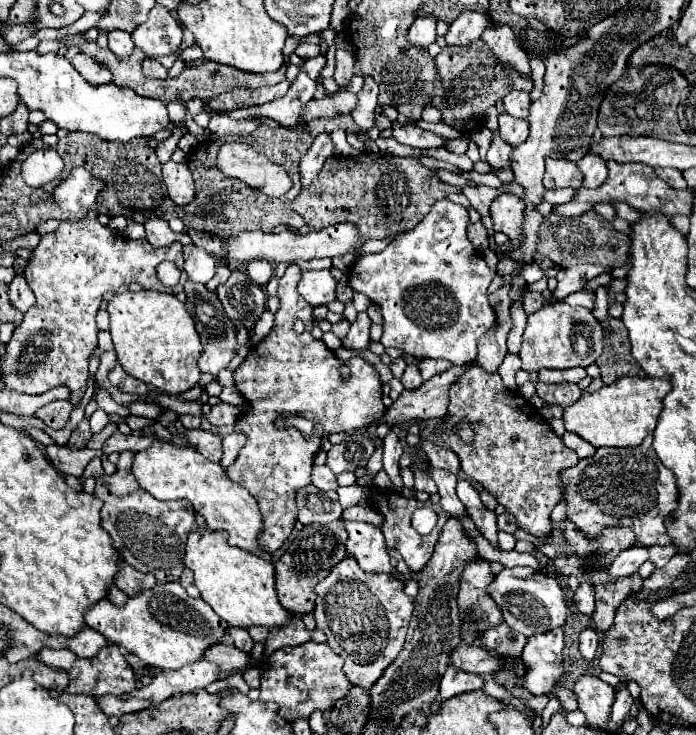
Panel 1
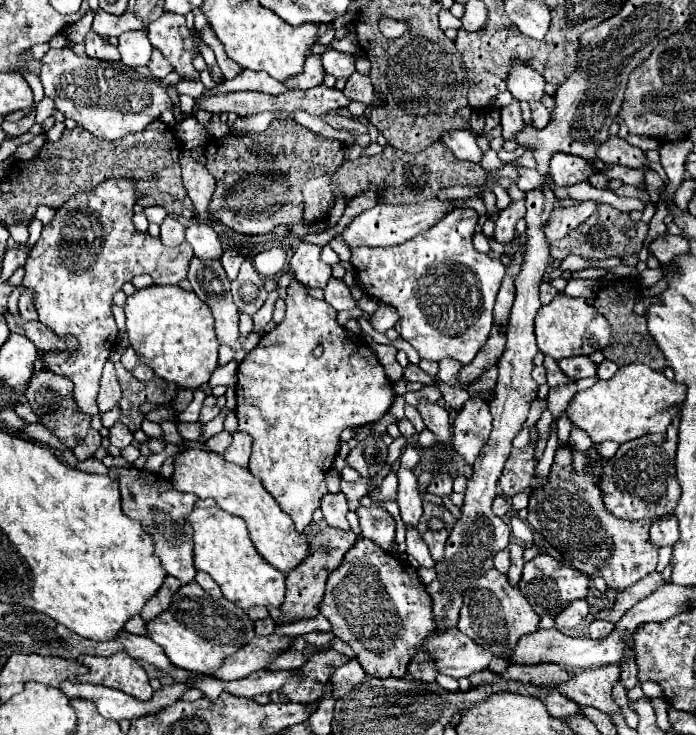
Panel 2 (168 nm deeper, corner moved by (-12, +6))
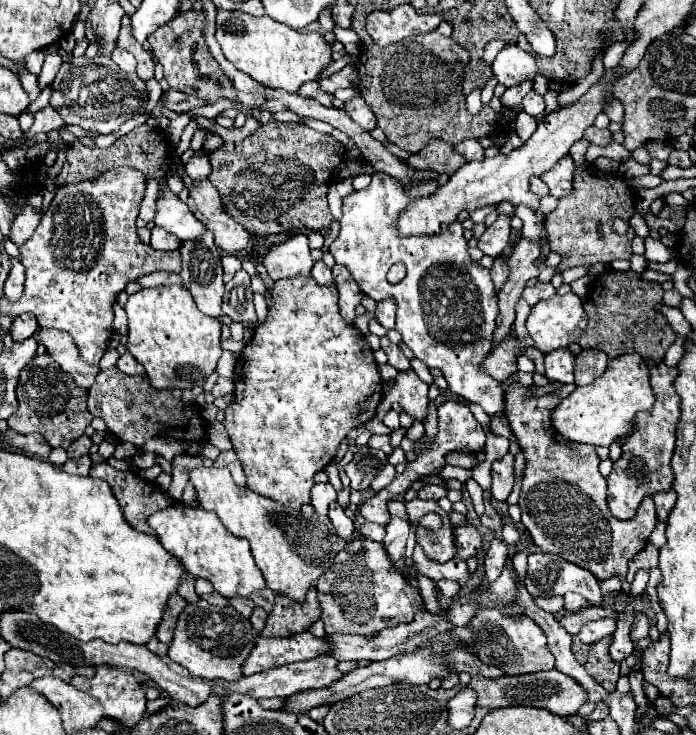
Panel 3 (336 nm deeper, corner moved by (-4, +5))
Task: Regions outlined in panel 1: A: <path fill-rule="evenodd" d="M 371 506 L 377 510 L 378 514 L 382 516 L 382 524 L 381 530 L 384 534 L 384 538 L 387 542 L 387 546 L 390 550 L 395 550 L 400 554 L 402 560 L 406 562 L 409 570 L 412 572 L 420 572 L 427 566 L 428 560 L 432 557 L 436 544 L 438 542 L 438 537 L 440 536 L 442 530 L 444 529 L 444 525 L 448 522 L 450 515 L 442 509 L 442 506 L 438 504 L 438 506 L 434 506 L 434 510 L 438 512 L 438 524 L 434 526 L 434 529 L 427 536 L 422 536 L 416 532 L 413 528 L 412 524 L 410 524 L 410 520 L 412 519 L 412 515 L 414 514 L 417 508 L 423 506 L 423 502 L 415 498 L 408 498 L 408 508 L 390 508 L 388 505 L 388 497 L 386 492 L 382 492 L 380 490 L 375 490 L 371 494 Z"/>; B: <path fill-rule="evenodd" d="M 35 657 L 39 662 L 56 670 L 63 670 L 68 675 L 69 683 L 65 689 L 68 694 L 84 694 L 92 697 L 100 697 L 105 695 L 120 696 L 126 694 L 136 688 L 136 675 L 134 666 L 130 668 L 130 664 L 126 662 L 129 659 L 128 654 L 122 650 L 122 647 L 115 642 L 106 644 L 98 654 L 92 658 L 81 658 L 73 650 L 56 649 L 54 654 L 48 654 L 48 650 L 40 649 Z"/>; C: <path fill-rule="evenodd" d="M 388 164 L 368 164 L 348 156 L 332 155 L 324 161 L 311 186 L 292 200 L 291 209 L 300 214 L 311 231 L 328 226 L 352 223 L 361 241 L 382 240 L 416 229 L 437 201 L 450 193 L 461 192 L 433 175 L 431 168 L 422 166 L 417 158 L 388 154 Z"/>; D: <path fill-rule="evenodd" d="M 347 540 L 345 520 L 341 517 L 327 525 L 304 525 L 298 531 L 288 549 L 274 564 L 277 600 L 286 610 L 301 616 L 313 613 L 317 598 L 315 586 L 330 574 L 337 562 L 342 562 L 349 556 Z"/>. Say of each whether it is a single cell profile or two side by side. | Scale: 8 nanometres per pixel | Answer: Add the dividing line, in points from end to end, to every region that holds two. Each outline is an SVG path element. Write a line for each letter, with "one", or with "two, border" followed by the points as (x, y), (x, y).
A: one
B: one
C: one
D: one

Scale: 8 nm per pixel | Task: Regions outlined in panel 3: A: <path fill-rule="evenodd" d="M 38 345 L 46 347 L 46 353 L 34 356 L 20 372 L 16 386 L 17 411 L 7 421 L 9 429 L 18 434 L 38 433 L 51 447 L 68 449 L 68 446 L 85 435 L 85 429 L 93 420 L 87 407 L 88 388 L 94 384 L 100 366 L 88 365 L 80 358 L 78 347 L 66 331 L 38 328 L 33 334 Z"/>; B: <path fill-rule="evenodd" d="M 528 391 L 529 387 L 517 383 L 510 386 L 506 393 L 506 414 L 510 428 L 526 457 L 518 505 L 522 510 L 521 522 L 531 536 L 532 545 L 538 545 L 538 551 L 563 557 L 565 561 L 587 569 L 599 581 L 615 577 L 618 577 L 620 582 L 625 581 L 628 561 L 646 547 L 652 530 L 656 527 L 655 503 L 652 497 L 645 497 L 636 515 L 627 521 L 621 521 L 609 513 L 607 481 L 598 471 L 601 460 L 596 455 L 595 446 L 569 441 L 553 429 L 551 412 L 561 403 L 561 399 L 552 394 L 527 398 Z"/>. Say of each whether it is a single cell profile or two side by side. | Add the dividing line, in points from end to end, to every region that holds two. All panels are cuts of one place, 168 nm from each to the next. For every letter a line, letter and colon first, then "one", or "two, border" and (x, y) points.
A: two, border (45, 353), (78, 385), (86, 389)
B: one

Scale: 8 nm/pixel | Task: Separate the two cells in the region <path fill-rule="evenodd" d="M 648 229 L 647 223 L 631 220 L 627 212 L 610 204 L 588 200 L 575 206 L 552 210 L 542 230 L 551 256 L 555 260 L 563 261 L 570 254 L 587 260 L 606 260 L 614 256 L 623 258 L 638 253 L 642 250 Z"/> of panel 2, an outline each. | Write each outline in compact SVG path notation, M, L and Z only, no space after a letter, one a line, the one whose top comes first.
M588 200L575 206L560 207L552 210L542 229L548 244L551 245L551 243L568 236L568 233L573 228L583 224L596 211L596 207L597 203L595 201Z
M597 203L596 211L583 224L573 228L568 236L549 245L551 256L563 261L568 255L577 255L587 260L606 260L612 257L626 257L642 250L649 226L642 221L631 220L630 214L610 204Z

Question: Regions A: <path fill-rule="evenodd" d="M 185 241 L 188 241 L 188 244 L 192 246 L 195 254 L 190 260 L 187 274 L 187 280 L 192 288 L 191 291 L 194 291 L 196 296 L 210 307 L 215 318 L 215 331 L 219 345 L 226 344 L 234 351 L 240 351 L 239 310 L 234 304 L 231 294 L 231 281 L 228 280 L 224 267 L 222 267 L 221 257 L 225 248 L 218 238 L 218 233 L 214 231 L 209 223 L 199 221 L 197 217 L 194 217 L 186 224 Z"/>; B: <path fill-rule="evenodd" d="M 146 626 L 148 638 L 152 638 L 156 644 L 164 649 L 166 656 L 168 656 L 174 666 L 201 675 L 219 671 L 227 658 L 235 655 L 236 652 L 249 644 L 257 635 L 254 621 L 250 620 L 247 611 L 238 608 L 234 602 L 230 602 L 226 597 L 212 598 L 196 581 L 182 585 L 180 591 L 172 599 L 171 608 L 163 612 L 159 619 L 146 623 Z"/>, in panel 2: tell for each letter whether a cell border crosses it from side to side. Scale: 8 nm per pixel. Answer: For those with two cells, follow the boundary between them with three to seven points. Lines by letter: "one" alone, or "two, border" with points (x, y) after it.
A: two, border (195, 255), (204, 260), (220, 259)
B: one

